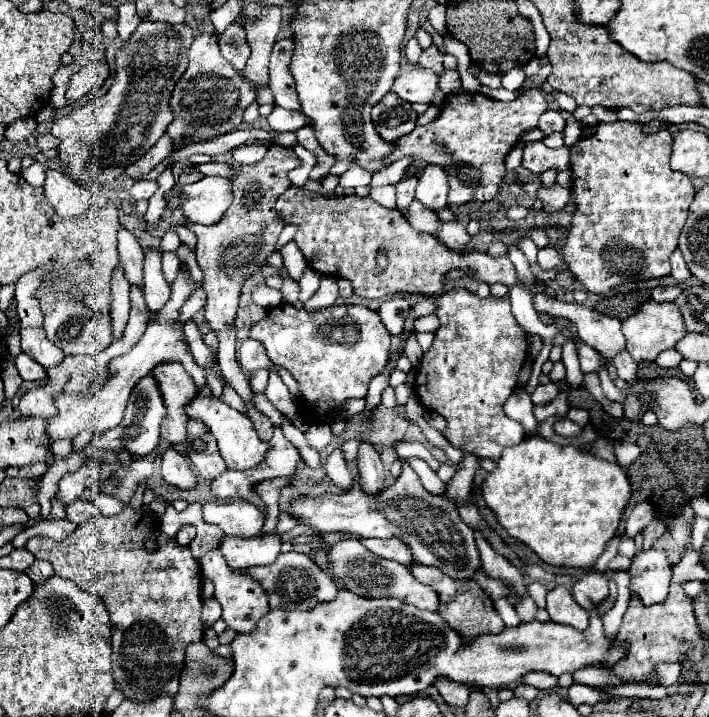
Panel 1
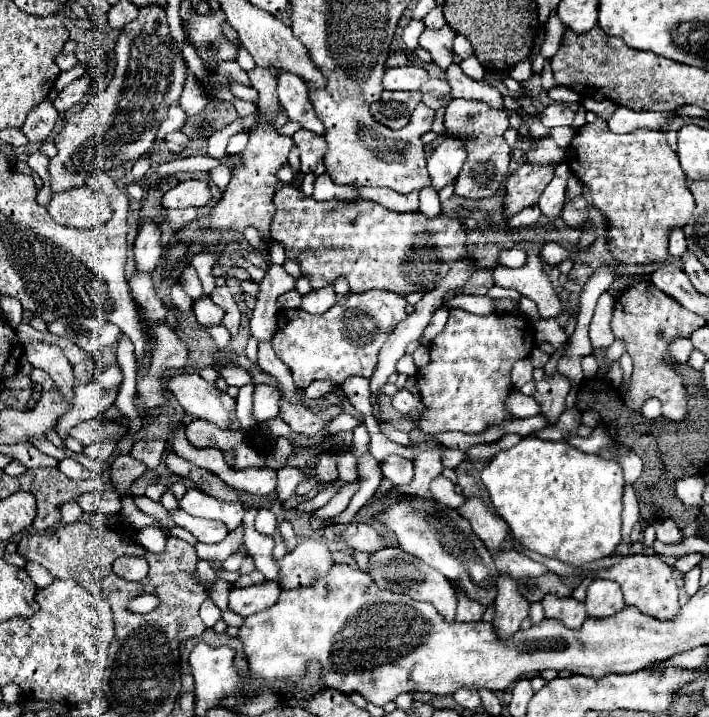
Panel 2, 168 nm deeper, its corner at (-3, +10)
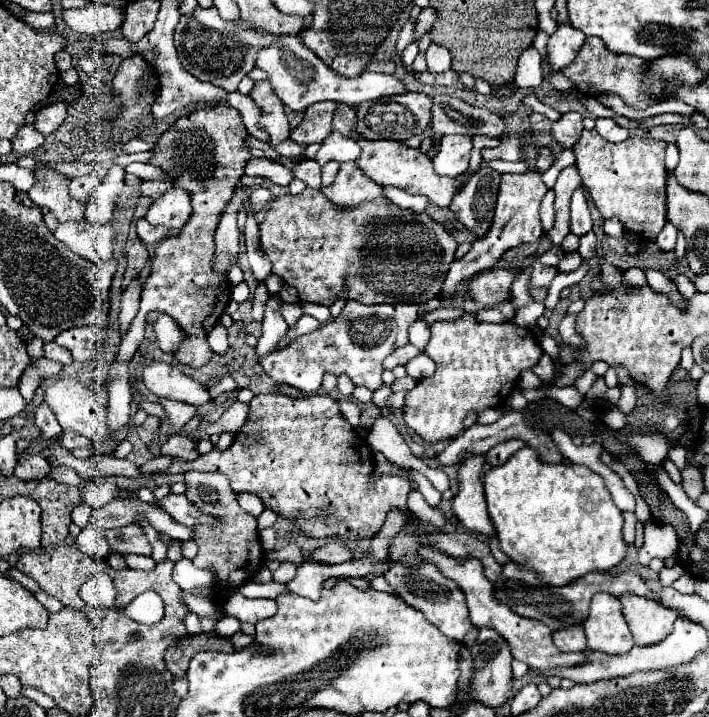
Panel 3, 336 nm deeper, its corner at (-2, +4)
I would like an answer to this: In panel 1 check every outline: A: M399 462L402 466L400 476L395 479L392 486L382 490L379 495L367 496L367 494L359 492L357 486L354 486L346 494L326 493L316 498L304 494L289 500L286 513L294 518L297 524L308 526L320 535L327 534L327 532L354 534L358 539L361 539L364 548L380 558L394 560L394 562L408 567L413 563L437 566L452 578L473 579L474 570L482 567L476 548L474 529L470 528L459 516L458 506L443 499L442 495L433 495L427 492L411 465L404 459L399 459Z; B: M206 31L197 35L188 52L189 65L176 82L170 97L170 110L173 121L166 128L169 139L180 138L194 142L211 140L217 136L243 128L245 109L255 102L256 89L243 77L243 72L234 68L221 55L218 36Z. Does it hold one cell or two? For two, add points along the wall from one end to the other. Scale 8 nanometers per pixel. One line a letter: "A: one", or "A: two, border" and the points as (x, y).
A: two, border (361, 539), (393, 536), (398, 538), (410, 548), (415, 562)
B: one

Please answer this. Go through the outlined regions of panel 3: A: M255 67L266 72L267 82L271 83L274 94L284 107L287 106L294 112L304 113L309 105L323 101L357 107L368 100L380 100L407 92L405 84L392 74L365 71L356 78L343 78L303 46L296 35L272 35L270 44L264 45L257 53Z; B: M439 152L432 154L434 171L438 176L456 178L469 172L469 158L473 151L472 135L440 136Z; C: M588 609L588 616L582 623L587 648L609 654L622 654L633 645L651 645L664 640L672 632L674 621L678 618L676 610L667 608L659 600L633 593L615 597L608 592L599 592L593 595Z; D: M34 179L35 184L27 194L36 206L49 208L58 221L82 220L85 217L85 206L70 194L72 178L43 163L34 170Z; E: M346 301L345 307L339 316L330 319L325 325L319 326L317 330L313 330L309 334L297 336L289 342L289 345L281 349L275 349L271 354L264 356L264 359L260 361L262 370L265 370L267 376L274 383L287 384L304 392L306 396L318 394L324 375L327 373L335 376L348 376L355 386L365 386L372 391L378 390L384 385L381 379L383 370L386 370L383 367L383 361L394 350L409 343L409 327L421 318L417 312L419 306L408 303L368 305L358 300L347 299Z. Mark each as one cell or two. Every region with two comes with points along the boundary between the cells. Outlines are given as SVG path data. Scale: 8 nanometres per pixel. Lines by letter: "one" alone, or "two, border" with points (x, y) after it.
A: one
B: one
C: two, border (618, 597), (622, 616), (631, 632), (634, 644)
D: one
E: one

